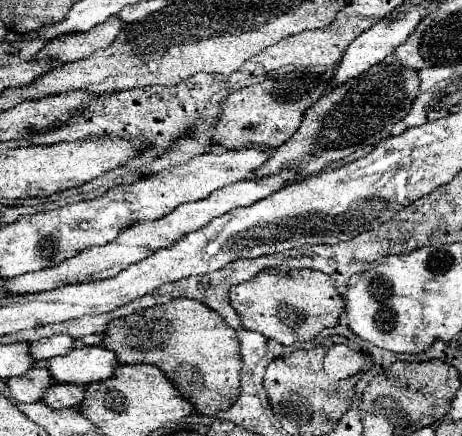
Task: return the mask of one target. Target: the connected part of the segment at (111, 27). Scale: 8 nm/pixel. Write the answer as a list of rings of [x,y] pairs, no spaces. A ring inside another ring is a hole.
[[[118,16],[108,18],[100,26],[94,26],[92,30],[86,32],[72,32],[72,34],[62,34],[50,42],[36,54],[36,58],[46,58],[52,56],[58,62],[72,62],[72,60],[82,60],[92,56],[96,50],[106,48],[112,44],[112,40],[118,36],[122,28],[122,20]]]

